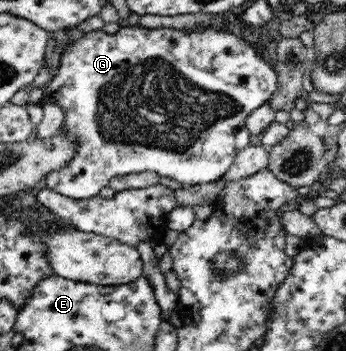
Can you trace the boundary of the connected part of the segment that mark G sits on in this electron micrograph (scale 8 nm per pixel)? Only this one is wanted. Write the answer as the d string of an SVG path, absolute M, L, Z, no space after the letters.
M122 25L115 35L108 35L103 30L85 33L69 51L62 53L58 74L46 86L44 102L56 104L62 108L62 130L70 140L76 142L77 155L72 162L63 169L48 173L43 186L52 191L64 194L72 199L88 199L98 195L102 187L109 185L109 181L116 176L135 174L136 172L152 171L161 176L171 177L184 186L205 184L219 181L226 171L230 170L240 151L244 151L250 144L251 133L245 127L248 114L256 110L263 103L269 102L272 95L278 91L278 75L275 70L263 60L258 45L249 44L242 38L236 37L223 29L203 27L199 31L184 31L178 29L145 29L139 25L130 27Z

